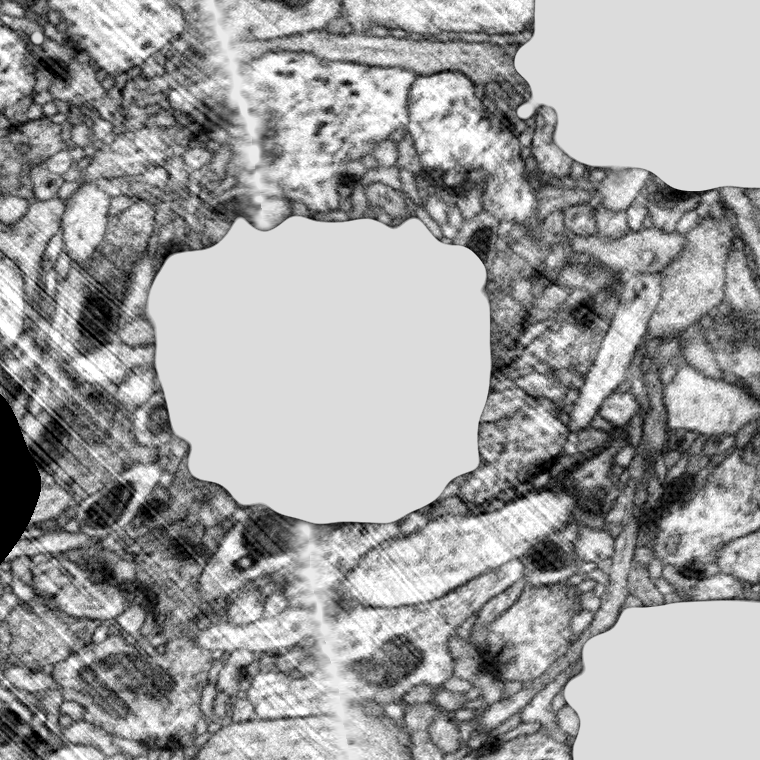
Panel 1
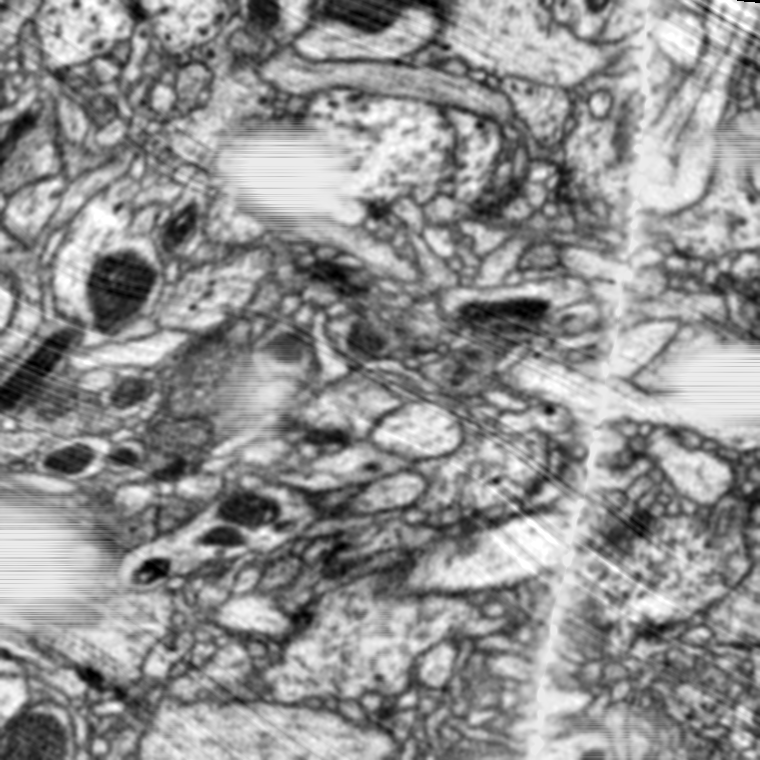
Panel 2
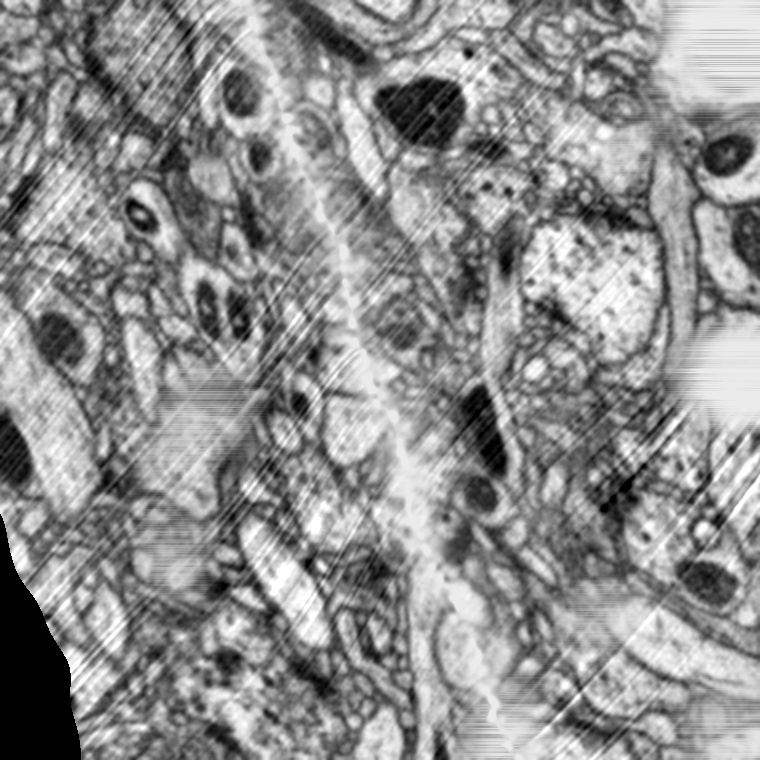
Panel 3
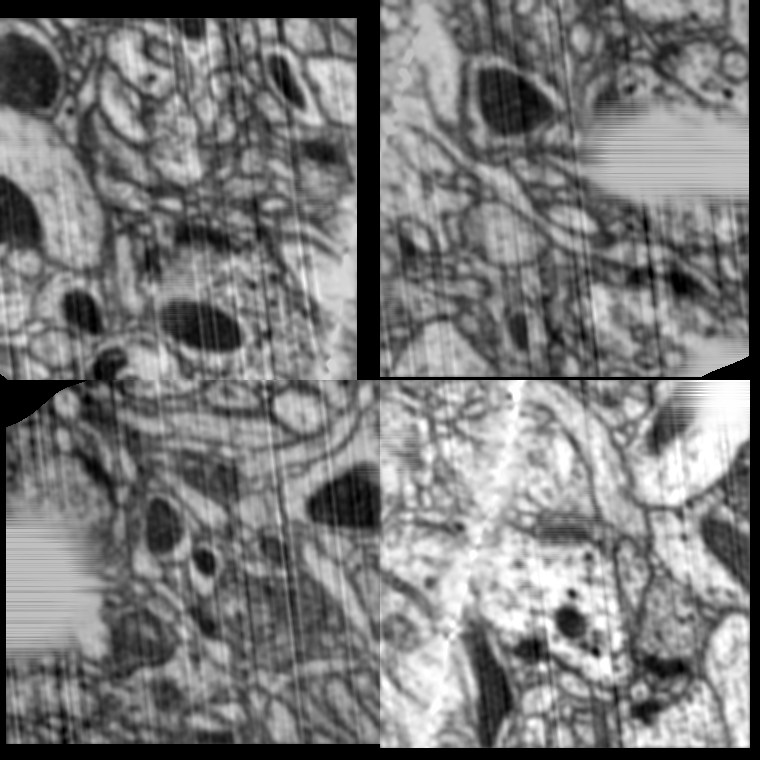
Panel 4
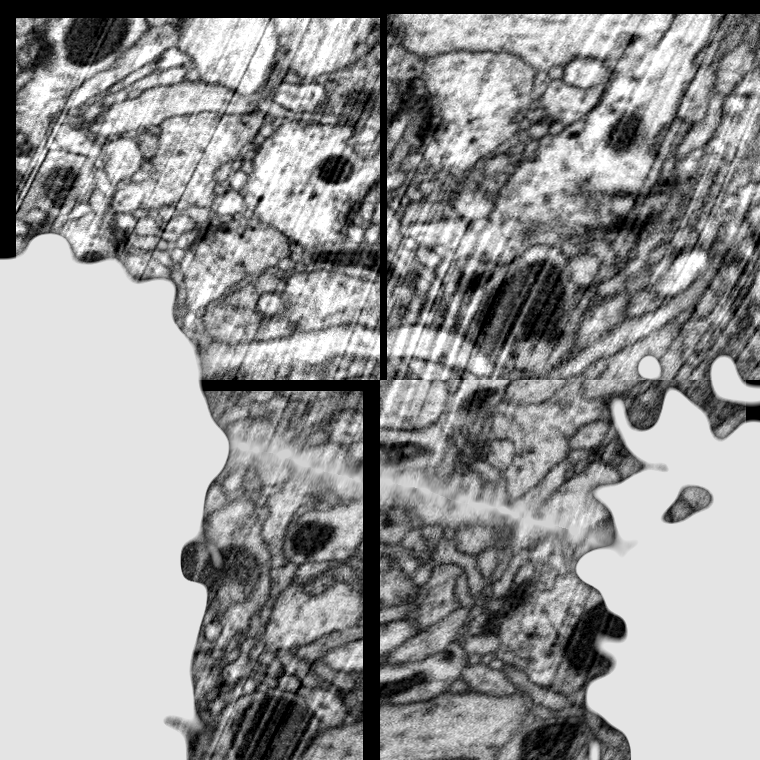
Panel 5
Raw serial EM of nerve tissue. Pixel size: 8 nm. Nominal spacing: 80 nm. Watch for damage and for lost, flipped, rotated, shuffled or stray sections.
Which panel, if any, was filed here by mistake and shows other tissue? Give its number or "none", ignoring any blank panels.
none

